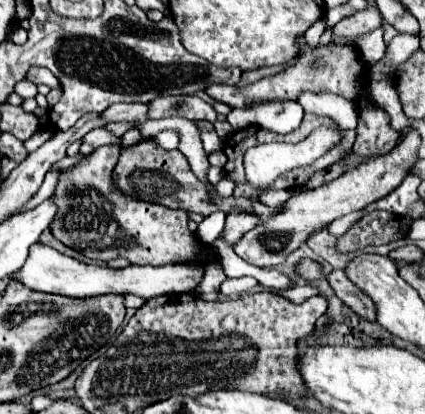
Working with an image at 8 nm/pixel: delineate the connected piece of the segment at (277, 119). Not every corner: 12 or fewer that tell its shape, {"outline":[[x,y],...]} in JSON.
{"outline":[[260,102],[234,108],[234,130],[260,124],[280,134],[294,132],[304,112],[298,102]]}

